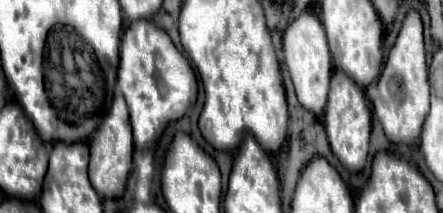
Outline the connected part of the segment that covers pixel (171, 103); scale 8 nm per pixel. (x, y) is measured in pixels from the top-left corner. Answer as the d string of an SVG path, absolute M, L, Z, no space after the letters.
M150 19L132 21L124 29L122 43L120 43L118 85L120 85L122 93L124 93L128 109L130 109L130 121L132 121L132 129L134 129L134 145L138 149L144 149L146 145L154 145L158 141L160 133L164 131L164 127L170 121L180 119L186 113L186 109L196 101L196 93L198 93L198 81L196 81L196 75L194 75L190 63L174 47L168 33L164 29L160 29L158 25L154 25L154 21L150 21Z

